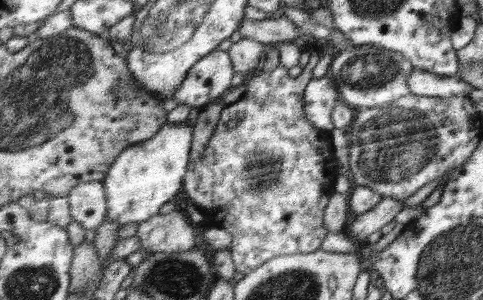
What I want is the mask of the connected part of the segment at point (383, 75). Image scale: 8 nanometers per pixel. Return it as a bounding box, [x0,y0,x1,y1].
[326,46,415,109]

